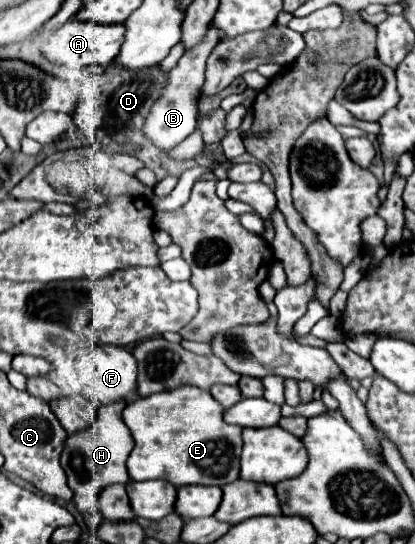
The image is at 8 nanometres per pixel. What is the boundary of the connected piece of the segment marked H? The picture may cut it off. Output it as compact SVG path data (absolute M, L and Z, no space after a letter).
M100 406L96 422L88 430L80 434L72 434L66 440L66 446L62 452L62 468L66 472L68 486L74 492L72 500L84 516L100 512L96 506L96 500L106 486L128 482L126 458L132 452L134 440L122 420L122 410L124 410L122 406Z

